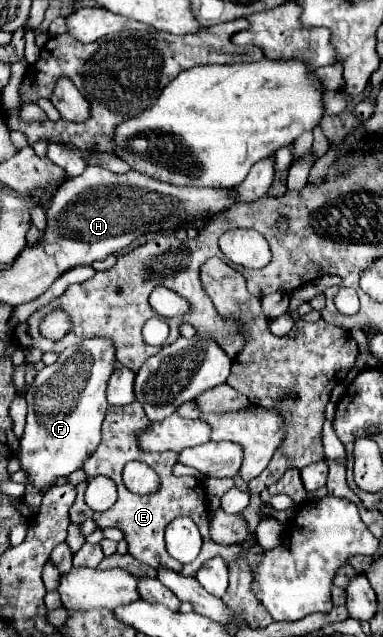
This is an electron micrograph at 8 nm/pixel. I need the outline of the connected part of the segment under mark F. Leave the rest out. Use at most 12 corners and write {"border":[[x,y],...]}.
{"border":[[112,339],[28,387],[20,469],[44,493],[100,445]]}

